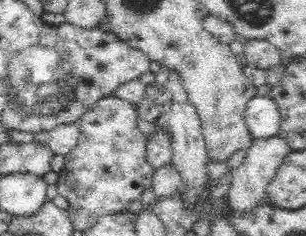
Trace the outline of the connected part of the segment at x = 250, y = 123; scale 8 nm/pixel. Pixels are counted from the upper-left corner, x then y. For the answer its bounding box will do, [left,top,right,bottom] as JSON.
[243,96,281,140]

